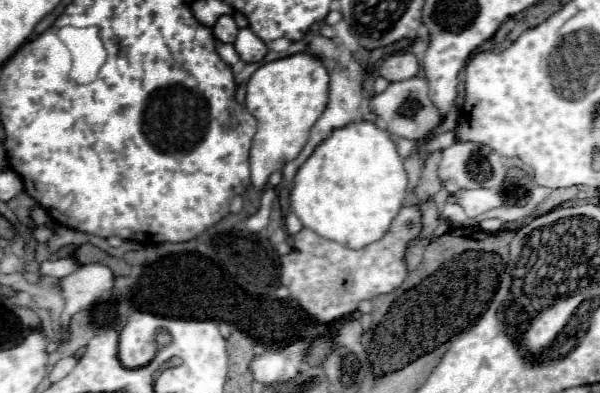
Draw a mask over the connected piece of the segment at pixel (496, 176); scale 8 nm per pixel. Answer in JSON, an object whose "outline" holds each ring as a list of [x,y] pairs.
{"outline":[[[453,143],[451,147],[447,147],[443,151],[443,159],[439,163],[439,179],[445,187],[445,191],[449,193],[445,207],[443,207],[443,215],[445,219],[451,219],[455,225],[453,227],[461,227],[463,221],[467,219],[463,207],[457,203],[457,193],[465,191],[465,189],[479,189],[479,187],[489,187],[489,189],[503,189],[505,183],[505,175],[507,175],[507,167],[503,163],[503,157],[495,151],[491,151],[485,145],[477,145],[477,143]]]}

